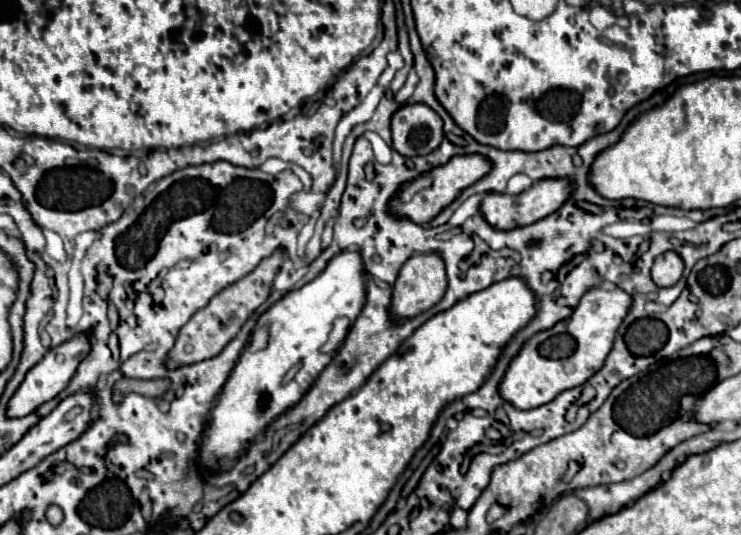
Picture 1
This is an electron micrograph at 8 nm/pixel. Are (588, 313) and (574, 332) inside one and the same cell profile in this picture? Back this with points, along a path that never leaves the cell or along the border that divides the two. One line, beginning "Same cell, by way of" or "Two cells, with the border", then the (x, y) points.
Same cell, by way of (578, 332)

